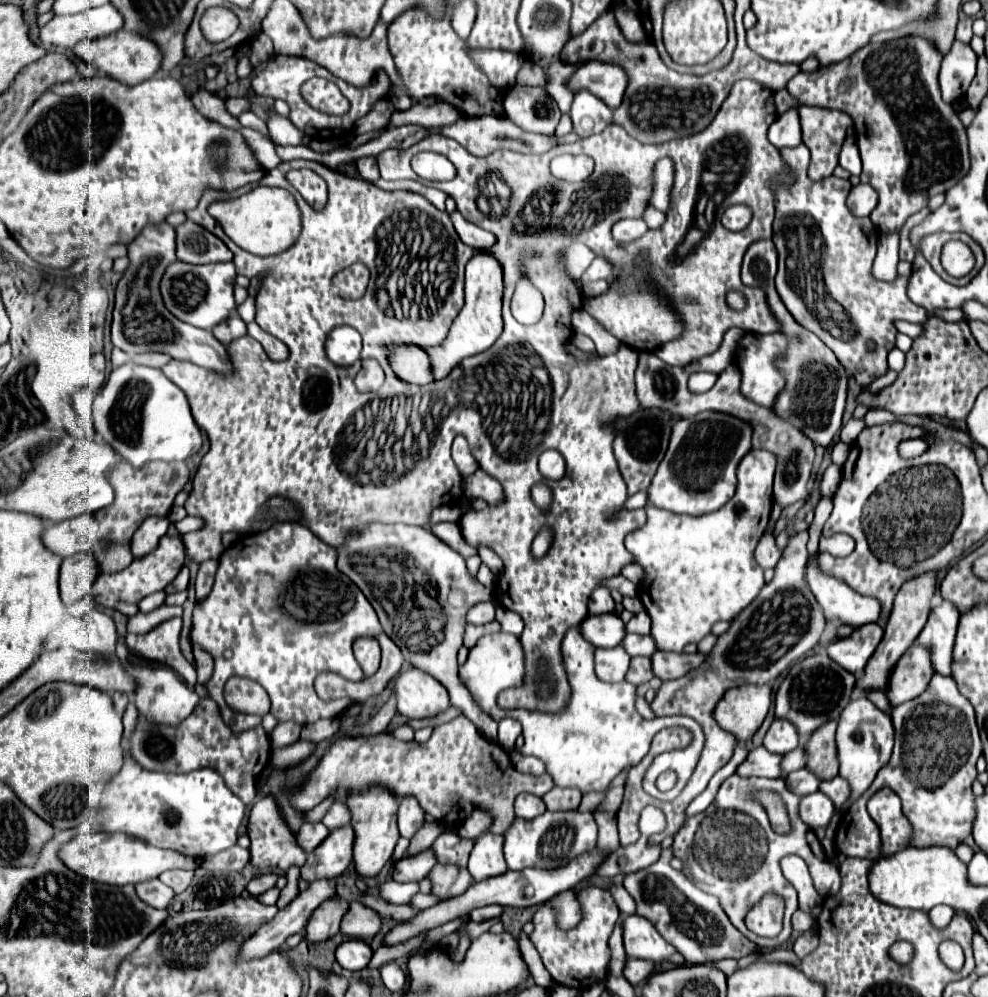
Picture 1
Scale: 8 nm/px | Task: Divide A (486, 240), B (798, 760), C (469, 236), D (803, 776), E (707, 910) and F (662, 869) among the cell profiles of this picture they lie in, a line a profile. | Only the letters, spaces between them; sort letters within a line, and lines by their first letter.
A C
B
D
E F

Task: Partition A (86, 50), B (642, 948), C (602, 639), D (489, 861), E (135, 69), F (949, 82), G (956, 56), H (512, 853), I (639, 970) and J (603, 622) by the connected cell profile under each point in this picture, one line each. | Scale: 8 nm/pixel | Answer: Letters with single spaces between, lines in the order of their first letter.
A E
B
C J
D
F G
H
I

